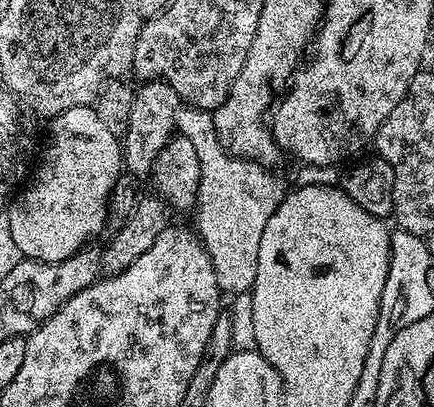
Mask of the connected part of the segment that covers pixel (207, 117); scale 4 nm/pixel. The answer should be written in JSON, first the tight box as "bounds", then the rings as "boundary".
{"bounds":[176,107,286,295],"boundary":[[[182,107],[176,113],[176,127],[179,136],[190,139],[200,160],[194,229],[210,255],[210,263],[214,263],[220,292],[224,295],[247,294],[258,275],[258,246],[262,243],[262,231],[266,231],[270,215],[278,211],[286,186],[272,174],[271,168],[229,153],[218,139],[209,110]]]}

